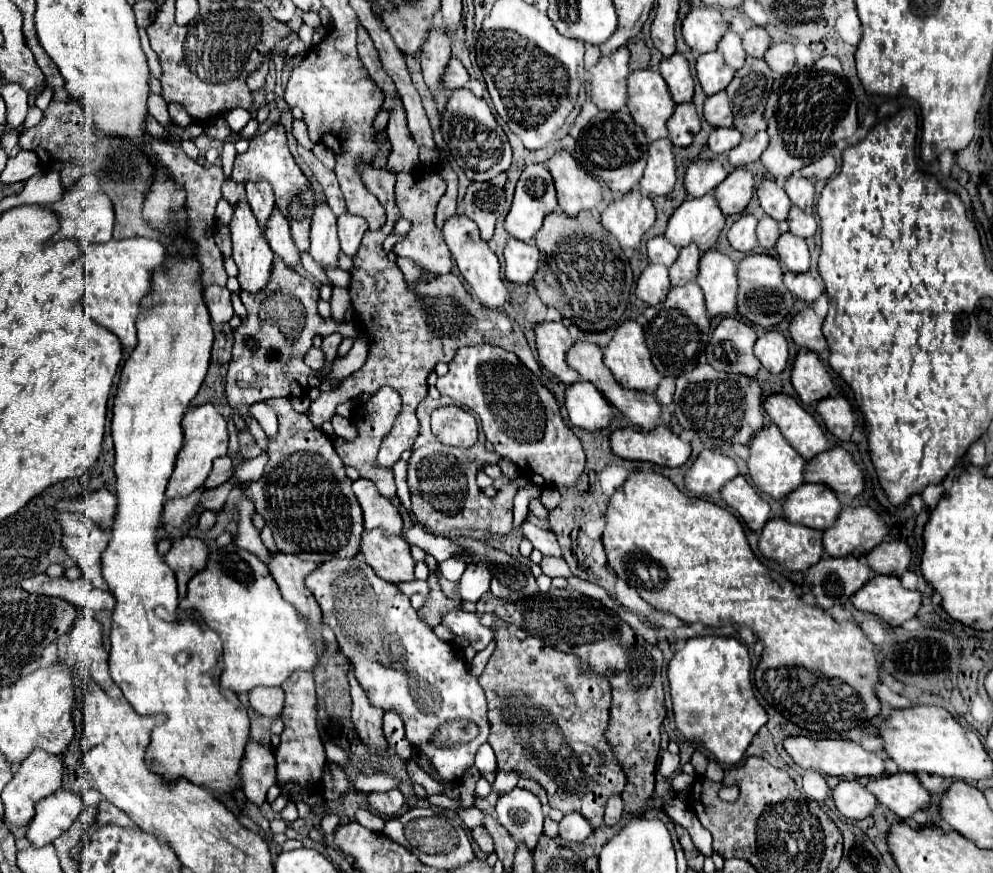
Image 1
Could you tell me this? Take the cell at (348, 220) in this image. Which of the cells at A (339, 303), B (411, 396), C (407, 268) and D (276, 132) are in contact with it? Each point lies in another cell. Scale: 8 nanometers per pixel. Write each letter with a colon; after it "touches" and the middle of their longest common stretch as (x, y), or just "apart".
A: apart
B: touches (359, 243)
C: apart
D: apart

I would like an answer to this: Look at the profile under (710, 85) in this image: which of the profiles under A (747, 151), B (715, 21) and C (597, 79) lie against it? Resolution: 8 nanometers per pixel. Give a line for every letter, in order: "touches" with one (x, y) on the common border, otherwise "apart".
A: apart
B: touches (707, 51)
C: apart

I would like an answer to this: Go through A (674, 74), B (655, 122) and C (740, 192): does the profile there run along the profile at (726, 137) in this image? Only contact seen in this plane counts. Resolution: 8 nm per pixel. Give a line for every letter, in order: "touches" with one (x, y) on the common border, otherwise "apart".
A: apart
B: apart
C: apart

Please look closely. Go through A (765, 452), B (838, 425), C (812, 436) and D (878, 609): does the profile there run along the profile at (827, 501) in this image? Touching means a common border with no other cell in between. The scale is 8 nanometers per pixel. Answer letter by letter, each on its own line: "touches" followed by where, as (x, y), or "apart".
A: touches (793, 491)
B: apart
C: apart
D: apart

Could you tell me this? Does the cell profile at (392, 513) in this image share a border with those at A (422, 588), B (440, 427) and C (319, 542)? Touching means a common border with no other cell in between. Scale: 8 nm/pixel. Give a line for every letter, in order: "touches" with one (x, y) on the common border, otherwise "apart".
A: apart
B: apart
C: touches (359, 505)

